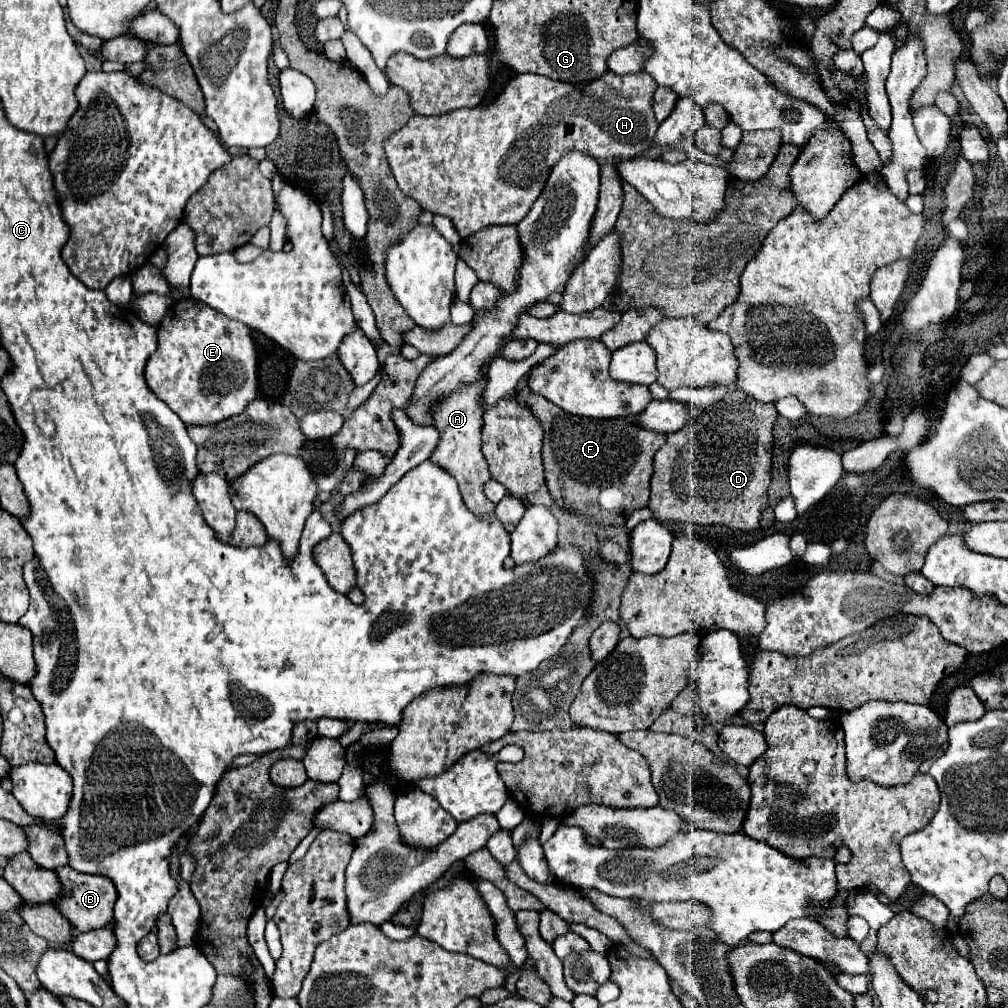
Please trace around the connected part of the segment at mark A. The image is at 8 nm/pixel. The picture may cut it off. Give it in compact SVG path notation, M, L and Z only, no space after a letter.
M488 366L482 368L480 378L472 384L462 384L460 388L456 388L454 392L450 392L450 396L444 396L442 400L438 400L438 404L434 404L434 412L432 412L432 426L436 426L436 430L440 432L440 440L434 448L434 452L430 454L430 460L440 468L444 468L448 474L452 474L460 486L462 498L466 502L466 506L472 512L494 512L494 504L490 504L490 500L486 500L484 496L484 484L490 480L490 472L488 472L488 462L482 454L482 440L480 440L480 430L482 430L482 414L484 414L484 398L482 392L486 388L488 382Z

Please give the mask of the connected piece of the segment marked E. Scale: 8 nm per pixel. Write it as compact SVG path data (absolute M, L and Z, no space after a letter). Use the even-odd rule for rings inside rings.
M200 300L176 302L158 326L158 350L146 364L150 390L166 402L186 426L208 426L242 414L256 398L256 346L250 328ZM194 306L194 318L186 318L186 308Z

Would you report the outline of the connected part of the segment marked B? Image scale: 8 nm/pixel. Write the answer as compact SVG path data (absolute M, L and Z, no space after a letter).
M62 866L54 870L58 874L58 880L62 880L62 894L54 902L54 906L60 910L60 914L72 924L76 932L90 932L96 928L106 928L112 922L112 910L116 902L116 888L106 880L104 876L92 876L76 872L70 866Z

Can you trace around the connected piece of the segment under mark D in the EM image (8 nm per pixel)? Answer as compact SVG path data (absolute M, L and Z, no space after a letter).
M730 390L726 394L726 398L722 398L716 404L712 404L708 410L702 412L702 416L694 418L692 422L688 422L686 428L668 434L666 444L654 456L654 474L652 474L652 480L650 480L652 496L650 496L648 508L654 510L656 520L658 522L666 522L666 520L672 520L672 522L694 522L694 524L704 524L704 526L716 524L716 526L728 526L732 530L756 530L760 526L760 514L762 514L762 510L768 504L766 490L768 490L768 484L770 484L770 460L772 460L772 440L774 440L772 438L772 424L774 424L776 418L778 418L778 412L774 408L774 402L770 402L770 404L754 402L754 398L750 398L746 392Z

